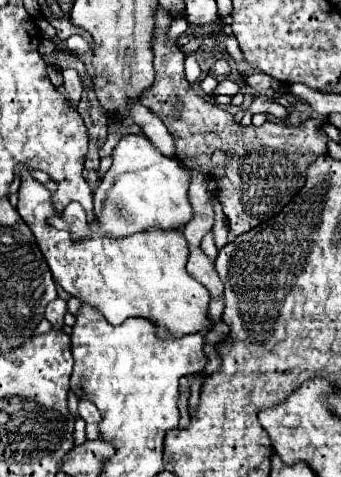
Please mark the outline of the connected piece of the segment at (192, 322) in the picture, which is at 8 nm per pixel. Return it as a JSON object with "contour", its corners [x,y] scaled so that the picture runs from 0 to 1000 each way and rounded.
{"contour":[[[59,342],[47,350],[59,371],[53,447],[106,497],[129,530],[158,589],[223,618],[240,635],[270,635],[328,681],[364,677],[387,660],[446,669],[475,706],[528,706],[616,690],[604,648],[616,618],[592,593],[545,572],[551,509],[528,480],[434,480],[370,497],[328,497],[287,488],[293,468],[276,459],[258,476],[270,493],[211,501],[199,484],[170,484],[141,468],[141,455],[170,451],[152,430],[152,405],[129,384],[88,367],[88,350]]]}

